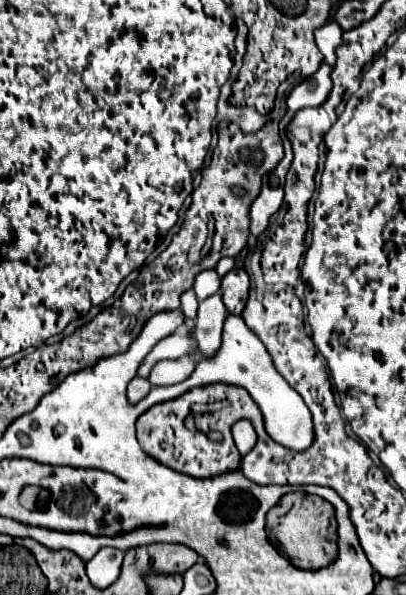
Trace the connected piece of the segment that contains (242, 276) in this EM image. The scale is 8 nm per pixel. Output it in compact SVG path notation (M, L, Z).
M232 269L222 279L220 287L222 301L232 315L240 315L244 311L248 301L248 291L250 291L250 275L246 269Z

